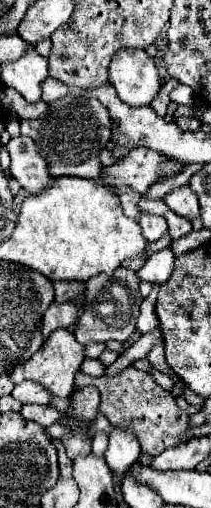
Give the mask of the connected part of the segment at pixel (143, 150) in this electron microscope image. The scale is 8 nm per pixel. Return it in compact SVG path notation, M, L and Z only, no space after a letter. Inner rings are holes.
M136 147L128 151L122 159L118 159L114 165L102 167L102 181L108 185L114 193L120 193L122 189L130 187L138 191L140 195L148 191L152 183L160 179L160 171L156 169L162 163L162 155L146 147Z

